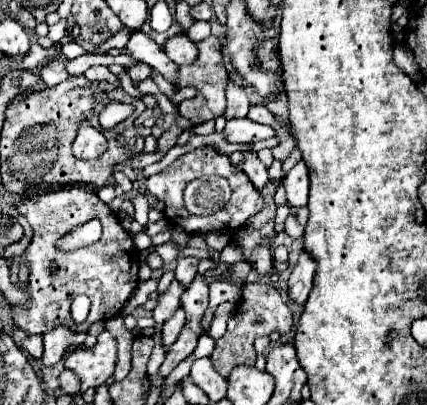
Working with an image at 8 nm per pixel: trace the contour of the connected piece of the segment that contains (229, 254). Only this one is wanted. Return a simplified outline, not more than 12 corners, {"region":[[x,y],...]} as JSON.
{"region":[[228,244],[220,252],[220,260],[226,264],[244,262],[244,250]]}

